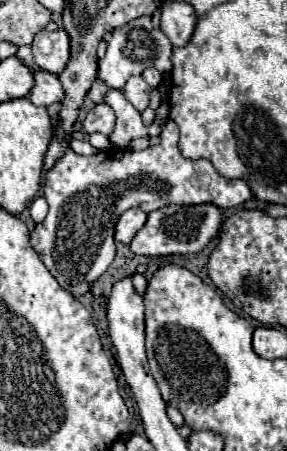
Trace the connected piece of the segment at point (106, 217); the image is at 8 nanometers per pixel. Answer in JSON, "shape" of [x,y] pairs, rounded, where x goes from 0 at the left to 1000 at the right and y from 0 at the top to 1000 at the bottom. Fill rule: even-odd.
{"shape":[[[592,264],[557,295],[557,308],[564,308],[557,322],[544,326],[516,326],[502,335],[383,330],[383,335],[355,335],[321,348],[230,335],[230,344],[195,357],[195,370],[160,384],[153,437],[167,446],[167,477],[153,494],[125,499],[125,508],[105,517],[105,539],[132,557],[167,601],[195,614],[195,623],[237,650],[286,654],[314,645],[321,623],[341,619],[376,596],[376,588],[397,579],[397,565],[404,565],[397,512],[404,512],[404,494],[418,477],[439,463],[488,459],[495,468],[523,472],[578,455],[690,455],[690,450],[753,450],[760,459],[794,463],[794,459],[829,459],[885,437],[864,401],[794,397],[767,388],[725,353],[669,357],[669,353],[634,348],[620,330],[620,299],[627,299],[620,277]]]}

